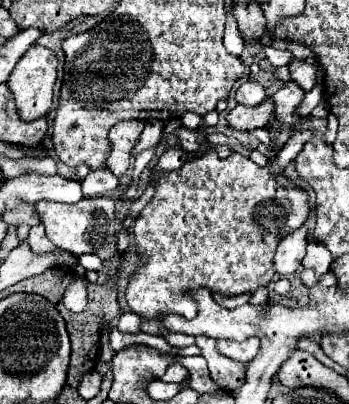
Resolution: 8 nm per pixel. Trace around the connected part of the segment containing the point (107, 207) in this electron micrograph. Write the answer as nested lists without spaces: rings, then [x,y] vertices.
[[[96,197],[96,199],[82,199],[74,205],[66,203],[40,200],[36,202],[36,211],[46,225],[48,239],[74,255],[96,253],[104,263],[110,263],[118,253],[116,239],[114,239],[114,223],[116,223],[116,207],[112,197]]]

